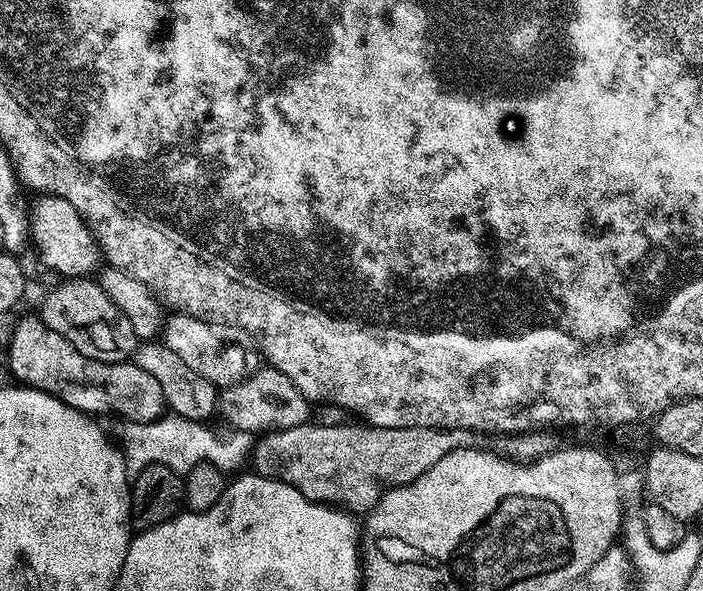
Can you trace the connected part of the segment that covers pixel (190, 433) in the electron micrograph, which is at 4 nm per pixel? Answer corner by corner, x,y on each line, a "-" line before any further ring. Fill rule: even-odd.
165,414
159,420
151,420
149,424
120,422
117,425
115,439
132,474
151,464
161,464
181,474
190,471
196,464
213,464
231,470
238,467
243,458
245,461
254,443
253,433
233,431
232,436
220,437
208,429
207,423
187,420
175,414

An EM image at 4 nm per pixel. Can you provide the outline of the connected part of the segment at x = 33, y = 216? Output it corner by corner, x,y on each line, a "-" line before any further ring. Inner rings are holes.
41,195
30,214
30,238
45,269
53,268
60,278
84,278
102,264
102,253
92,231
84,225
84,219
66,202
57,196

